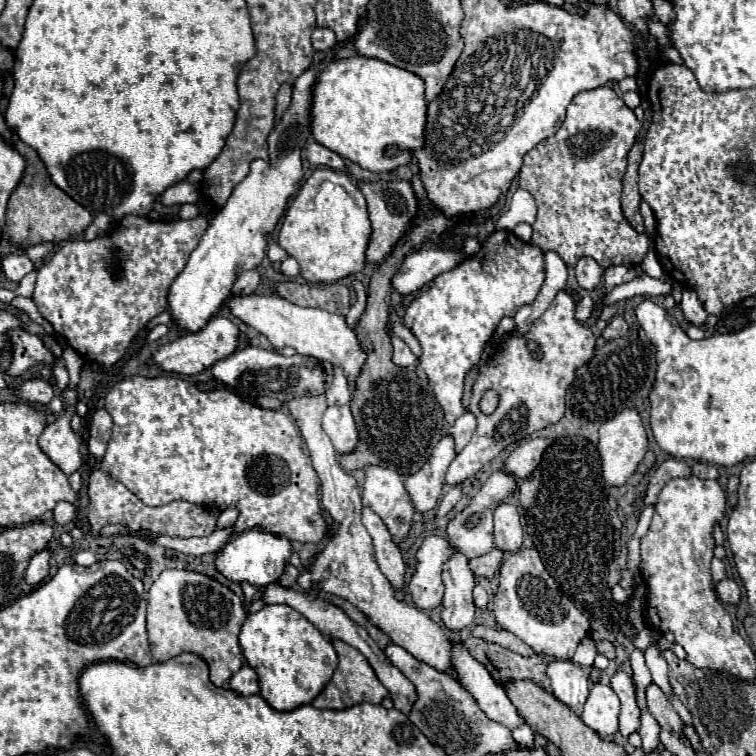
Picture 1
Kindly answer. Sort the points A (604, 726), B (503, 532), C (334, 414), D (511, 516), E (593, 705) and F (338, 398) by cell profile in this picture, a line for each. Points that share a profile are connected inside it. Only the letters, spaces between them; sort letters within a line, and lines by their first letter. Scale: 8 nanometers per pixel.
A E
B D
C
F

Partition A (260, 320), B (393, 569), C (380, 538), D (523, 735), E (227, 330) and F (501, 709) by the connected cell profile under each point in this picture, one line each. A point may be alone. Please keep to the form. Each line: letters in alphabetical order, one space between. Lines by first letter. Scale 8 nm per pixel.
A
B C
D
E
F

